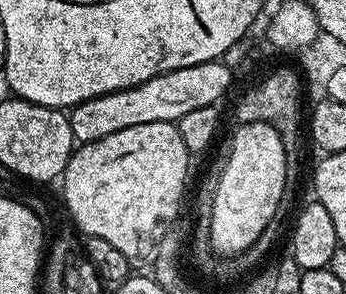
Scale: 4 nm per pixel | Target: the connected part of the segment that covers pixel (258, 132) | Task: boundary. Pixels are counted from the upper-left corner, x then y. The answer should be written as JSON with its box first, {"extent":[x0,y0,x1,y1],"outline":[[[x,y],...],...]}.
{"extent":[210,122,286,256],"outline":[[[243,122],[237,127],[234,139],[230,142],[230,155],[226,158],[226,167],[218,178],[218,187],[214,190],[214,203],[210,206],[210,242],[225,256],[237,256],[249,250],[258,237],[270,230],[270,221],[280,214],[282,199],[286,193],[286,149],[280,132],[267,122]]]}

